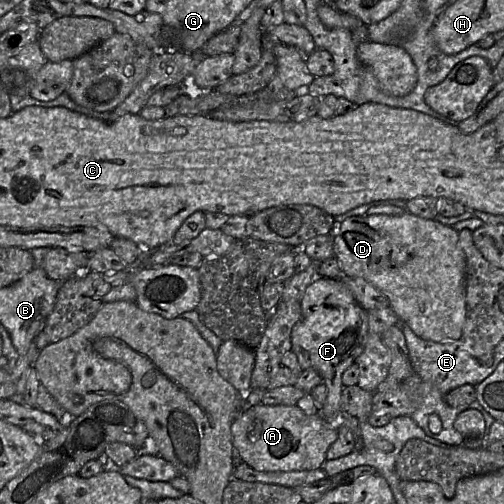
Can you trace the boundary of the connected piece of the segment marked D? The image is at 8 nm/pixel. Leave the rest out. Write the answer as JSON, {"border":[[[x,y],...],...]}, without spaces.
{"border":[[[409,212],[397,216],[351,216],[332,233],[334,258],[343,276],[363,278],[384,294],[399,321],[407,324],[418,337],[452,342],[461,338],[465,321],[465,255],[458,242],[458,232],[451,226]]]}

